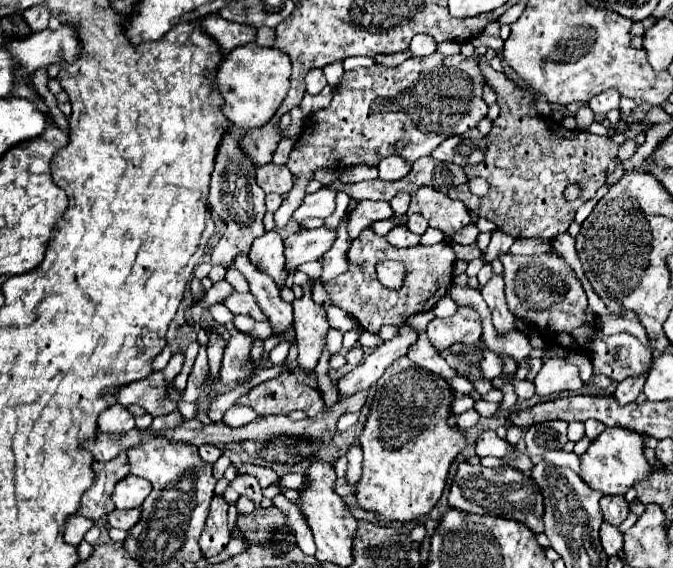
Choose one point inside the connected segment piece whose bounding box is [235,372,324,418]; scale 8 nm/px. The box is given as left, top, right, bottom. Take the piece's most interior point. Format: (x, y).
(286, 393)

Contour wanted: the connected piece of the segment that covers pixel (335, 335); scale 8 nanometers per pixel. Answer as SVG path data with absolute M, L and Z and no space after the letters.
M331 328L331 332L327 332L327 348L331 350L331 354L337 354L341 350L341 340L343 340L343 332Z

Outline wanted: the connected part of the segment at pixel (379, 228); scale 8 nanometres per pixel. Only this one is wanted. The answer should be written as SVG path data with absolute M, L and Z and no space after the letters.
M389 218L389 220L385 220L385 222L373 224L373 226L371 226L371 230L373 230L375 234L379 234L379 236L385 236L391 228L395 228L395 224L397 224L397 226L401 226L401 224L407 224L407 220L405 220L405 218Z

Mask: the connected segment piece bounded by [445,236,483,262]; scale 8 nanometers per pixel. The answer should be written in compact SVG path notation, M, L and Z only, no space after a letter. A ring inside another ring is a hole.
M450 236L445 237L445 241L451 244L457 260L470 262L473 259L482 258L483 256L482 251L477 247L476 243L467 246L455 244Z

